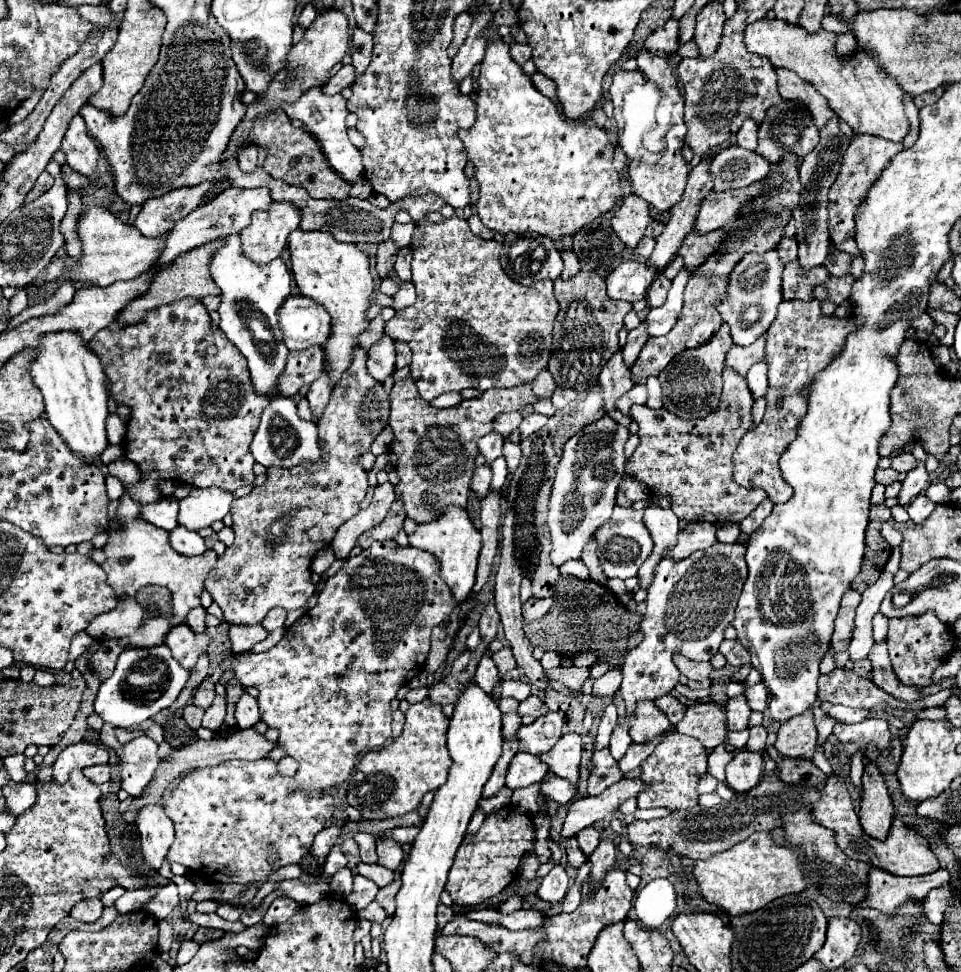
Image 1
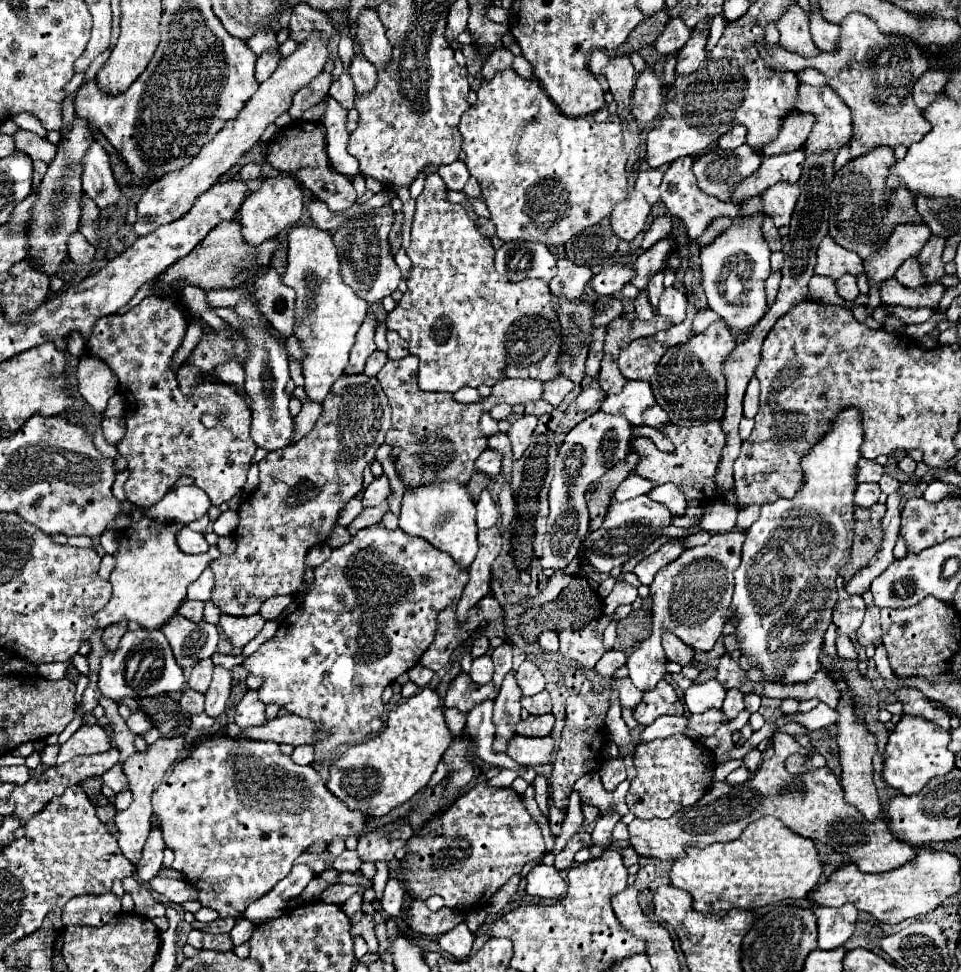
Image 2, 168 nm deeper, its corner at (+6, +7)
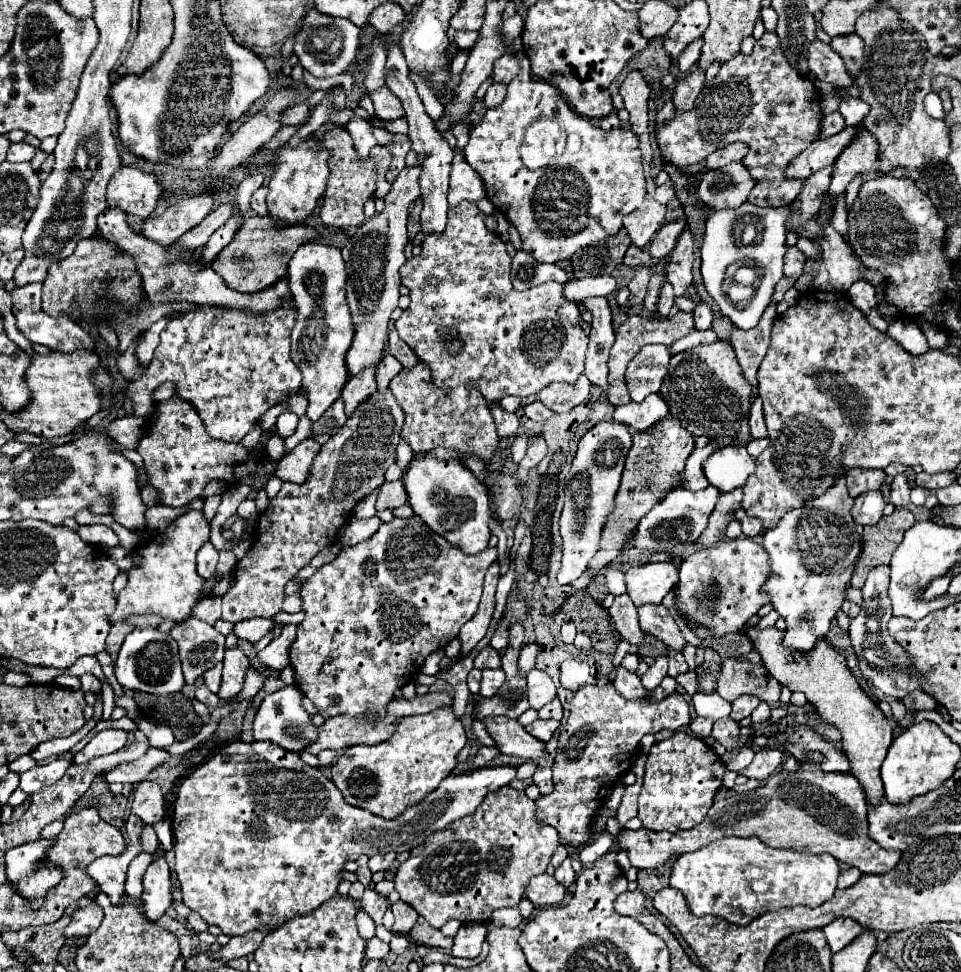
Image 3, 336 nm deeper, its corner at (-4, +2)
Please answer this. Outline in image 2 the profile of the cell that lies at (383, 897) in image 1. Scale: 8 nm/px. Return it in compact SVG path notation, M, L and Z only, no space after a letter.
M389 879L385 885L385 891L383 891L383 899L381 899L383 911L389 917L399 917L401 907L403 907L403 897L405 897L403 883L399 879Z

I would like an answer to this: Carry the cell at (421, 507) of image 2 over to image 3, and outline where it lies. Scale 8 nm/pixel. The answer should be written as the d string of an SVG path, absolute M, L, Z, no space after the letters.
M431 452L417 454L405 468L403 482L413 512L421 514L431 530L443 534L443 538L459 546L465 554L479 554L487 548L491 538L489 490L461 460L437 460Z

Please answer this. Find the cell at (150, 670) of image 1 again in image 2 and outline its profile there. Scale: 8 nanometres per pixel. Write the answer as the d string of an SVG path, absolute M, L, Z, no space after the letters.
M139 629L139 631L127 631L117 651L107 653L103 657L97 683L103 697L109 697L119 703L123 697L141 699L141 697L155 697L161 693L181 691L185 683L185 675L183 669L177 665L165 635L159 629L155 631Z

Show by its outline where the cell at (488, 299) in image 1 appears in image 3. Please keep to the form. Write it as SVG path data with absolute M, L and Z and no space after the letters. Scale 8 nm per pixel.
M461 202L451 208L447 230L439 238L435 234L425 238L421 254L401 266L401 282L409 288L411 304L395 328L415 356L431 368L435 386L477 386L487 402L499 402L509 394L521 398L537 394L551 382L575 384L583 374L589 338L579 324L579 306L563 298L563 286L557 282L515 292L509 272L511 258L505 244L485 228L485 214L475 202Z

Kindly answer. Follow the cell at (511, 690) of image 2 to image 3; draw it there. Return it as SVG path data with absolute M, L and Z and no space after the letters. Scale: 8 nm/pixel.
M535 642L531 644L525 644L521 648L521 654L519 654L519 670L523 676L527 676L529 670L533 670L535 666L535 658L537 658L537 652L539 652L539 646Z

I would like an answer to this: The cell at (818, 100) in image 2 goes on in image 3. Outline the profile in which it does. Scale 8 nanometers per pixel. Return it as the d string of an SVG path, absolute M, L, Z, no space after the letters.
M863 130L863 134L859 134L859 142L855 142L855 146L847 146L847 150L843 150L843 154L839 156L839 162L835 162L831 192L829 192L831 200L829 200L827 210L835 210L837 198L845 192L847 184L857 174L861 176L863 182L881 176L879 142L867 130Z

